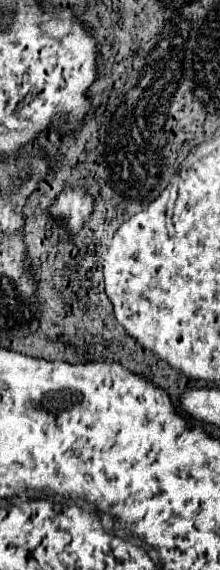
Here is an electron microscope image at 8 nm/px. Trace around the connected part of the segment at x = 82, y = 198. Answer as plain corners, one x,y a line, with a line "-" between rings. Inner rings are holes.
66,188
54,200
48,214
52,218
60,218
62,224
68,226
72,232
78,232
92,214
92,198
86,190

